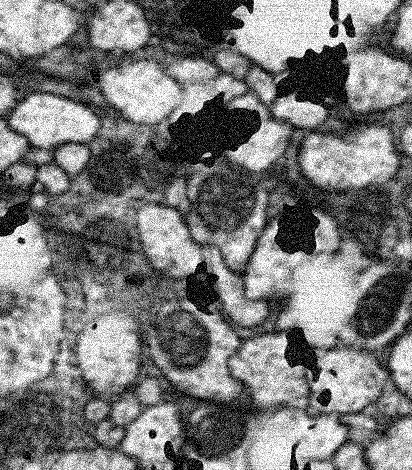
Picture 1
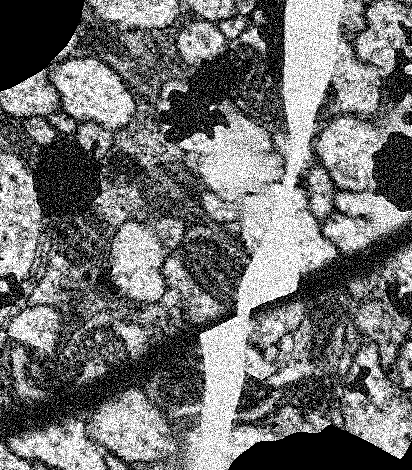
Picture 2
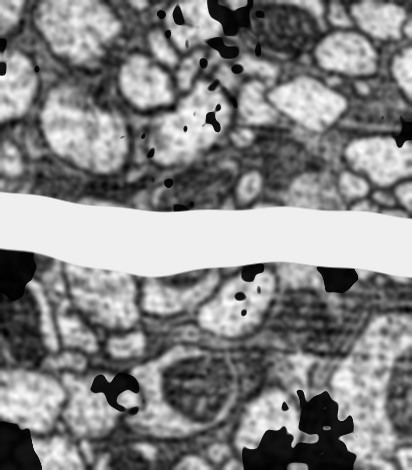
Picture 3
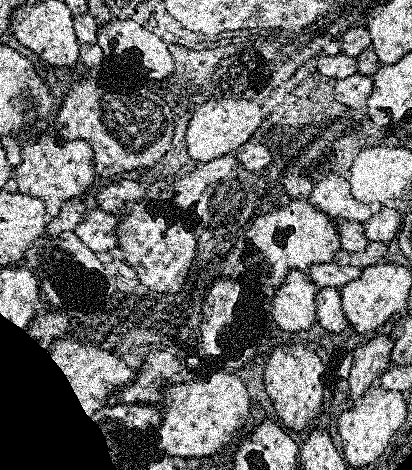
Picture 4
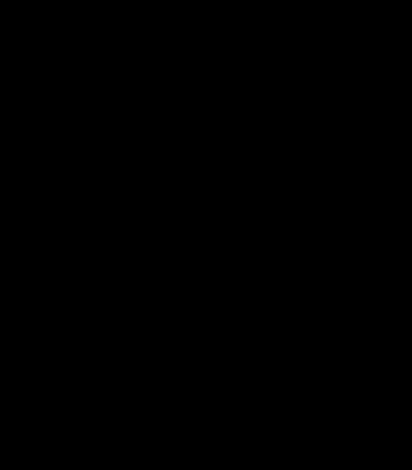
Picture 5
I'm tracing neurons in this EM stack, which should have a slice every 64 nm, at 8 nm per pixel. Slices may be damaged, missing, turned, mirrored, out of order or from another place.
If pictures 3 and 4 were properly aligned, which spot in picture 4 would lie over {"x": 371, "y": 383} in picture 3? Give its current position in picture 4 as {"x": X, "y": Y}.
{"x": 234, "y": 2}

